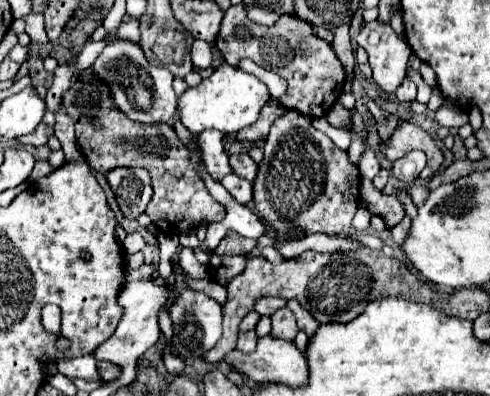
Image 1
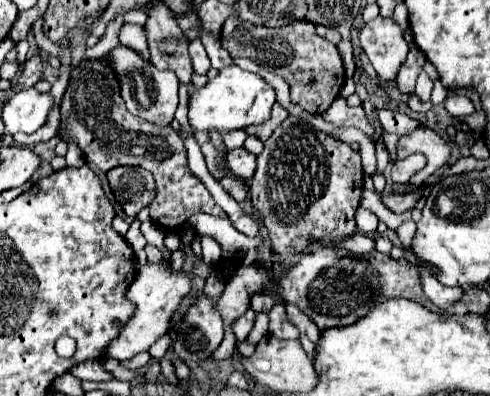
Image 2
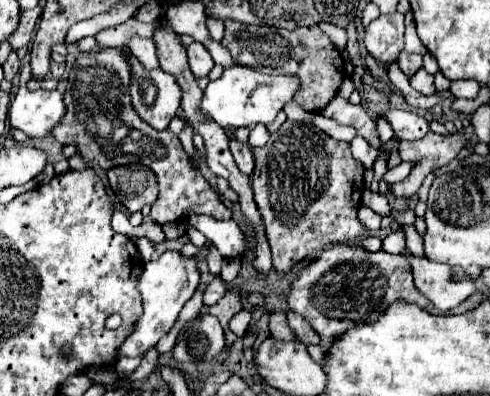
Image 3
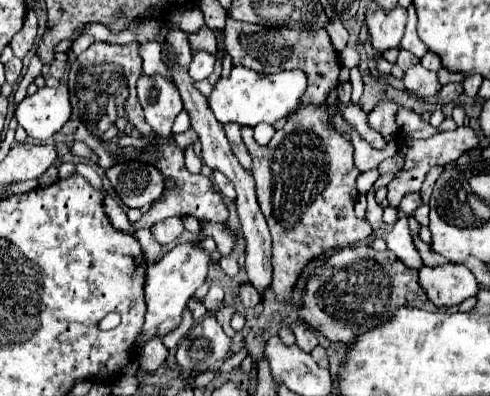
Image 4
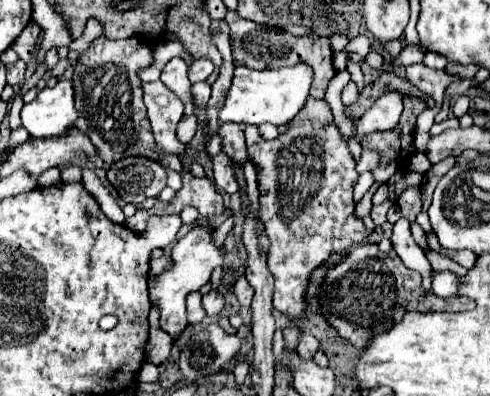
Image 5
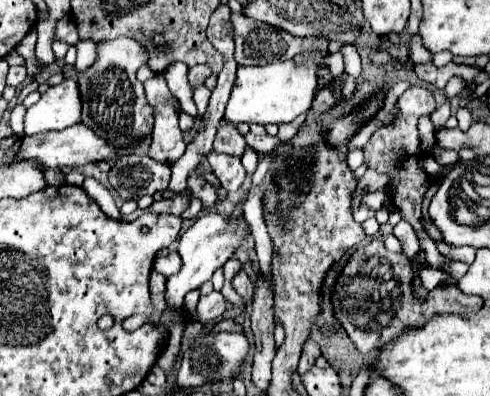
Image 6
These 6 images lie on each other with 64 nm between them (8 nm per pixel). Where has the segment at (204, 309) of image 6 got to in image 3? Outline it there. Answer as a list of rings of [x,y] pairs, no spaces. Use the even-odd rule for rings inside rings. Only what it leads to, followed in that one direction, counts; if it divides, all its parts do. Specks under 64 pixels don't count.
[[[216,276],[216,278],[206,286],[206,290],[204,290],[204,304],[206,304],[206,306],[216,304],[224,294],[226,294],[226,284],[224,284],[222,278]]]

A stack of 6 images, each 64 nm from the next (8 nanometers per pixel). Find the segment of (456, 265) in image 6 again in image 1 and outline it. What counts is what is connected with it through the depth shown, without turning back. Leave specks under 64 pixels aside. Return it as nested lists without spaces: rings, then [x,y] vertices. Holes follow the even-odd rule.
[[[405,216],[400,223],[392,228],[392,238],[396,244],[402,244],[402,242],[404,242],[404,238],[406,238],[408,232],[410,232],[408,226],[411,226],[411,219]]]

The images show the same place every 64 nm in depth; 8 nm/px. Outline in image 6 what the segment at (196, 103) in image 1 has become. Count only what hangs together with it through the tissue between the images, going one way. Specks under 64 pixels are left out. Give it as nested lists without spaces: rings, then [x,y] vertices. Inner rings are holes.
[[[298,54],[292,60],[286,62],[274,62],[266,66],[240,66],[238,76],[232,88],[232,96],[228,100],[224,120],[238,124],[286,124],[298,118],[300,114],[306,114],[312,106],[314,90],[318,86],[316,80],[316,54]]]

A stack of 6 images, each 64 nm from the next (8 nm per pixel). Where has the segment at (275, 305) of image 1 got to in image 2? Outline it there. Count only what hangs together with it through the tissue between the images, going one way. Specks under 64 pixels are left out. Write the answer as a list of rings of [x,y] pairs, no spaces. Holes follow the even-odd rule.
[[[254,294],[252,296],[252,310],[254,312],[268,312],[274,304],[276,304],[276,300],[270,294]]]

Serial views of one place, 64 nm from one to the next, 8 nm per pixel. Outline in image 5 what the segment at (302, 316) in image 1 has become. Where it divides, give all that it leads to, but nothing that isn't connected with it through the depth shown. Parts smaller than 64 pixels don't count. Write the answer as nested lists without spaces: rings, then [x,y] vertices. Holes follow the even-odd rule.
[[[302,332],[302,336],[300,336],[300,344],[298,344],[296,350],[298,350],[298,354],[300,354],[304,360],[312,360],[314,352],[318,350],[318,340],[316,340],[312,334]]]

